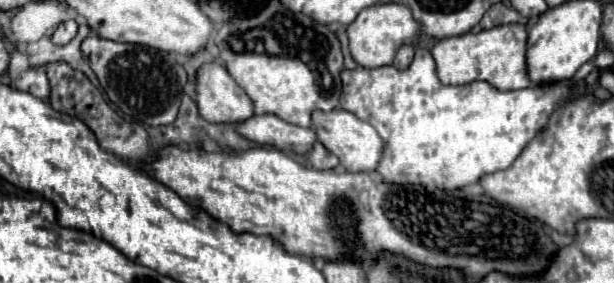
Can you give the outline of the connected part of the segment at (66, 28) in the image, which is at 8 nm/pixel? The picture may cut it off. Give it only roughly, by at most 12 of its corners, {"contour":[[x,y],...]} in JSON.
{"contour":[[77,21],[61,23],[53,33],[53,43],[65,45],[77,35]]}

